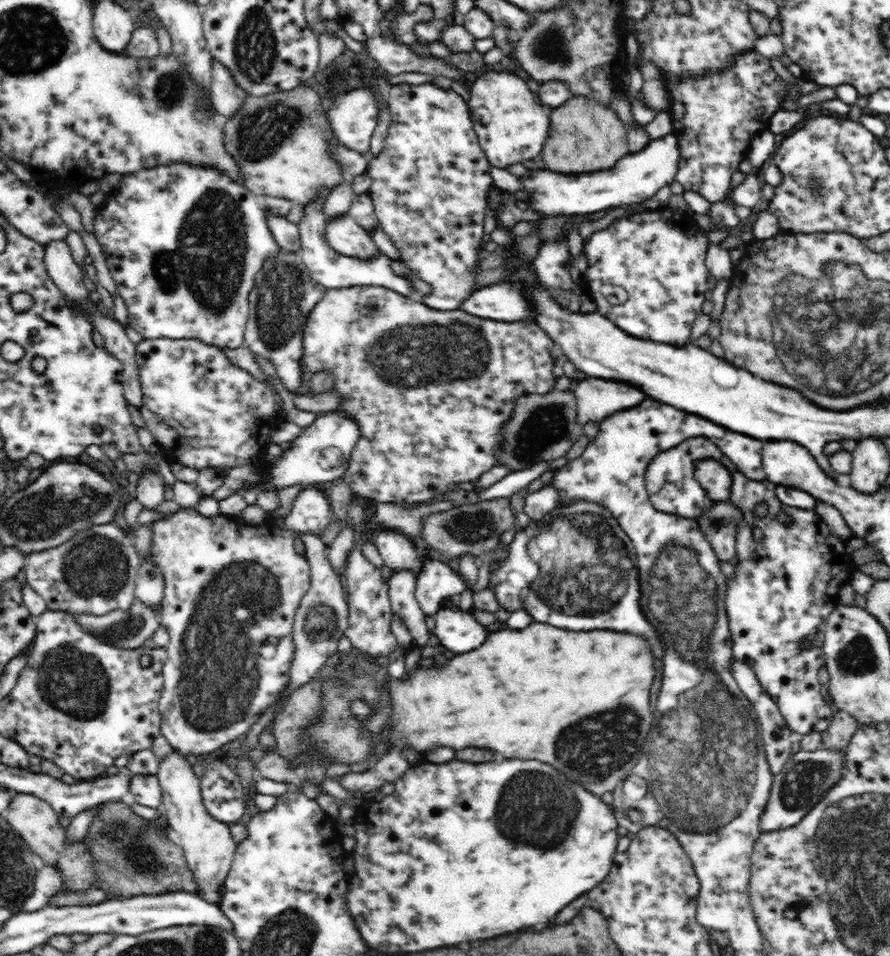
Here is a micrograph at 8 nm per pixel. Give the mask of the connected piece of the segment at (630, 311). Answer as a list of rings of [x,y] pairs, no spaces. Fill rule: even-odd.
[[[643,211],[641,213],[633,213],[628,215],[626,218],[621,218],[615,220],[607,228],[598,230],[594,232],[586,241],[583,242],[583,252],[588,259],[588,269],[586,270],[586,276],[583,279],[583,286],[585,292],[587,292],[596,303],[597,313],[602,317],[608,318],[613,324],[616,324],[617,328],[628,333],[630,336],[636,337],[642,340],[651,340],[652,342],[670,344],[675,346],[684,346],[690,342],[690,334],[692,333],[693,324],[688,324],[688,322],[694,323],[698,314],[702,314],[702,303],[709,298],[709,292],[711,290],[712,284],[708,280],[709,271],[705,266],[705,257],[708,251],[708,236],[702,227],[699,227],[697,223],[691,219],[682,219],[682,214],[680,212],[657,212],[657,211]],[[606,284],[611,284],[612,286],[620,286],[624,288],[628,299],[621,304],[611,304],[604,296],[602,292],[602,286]]]

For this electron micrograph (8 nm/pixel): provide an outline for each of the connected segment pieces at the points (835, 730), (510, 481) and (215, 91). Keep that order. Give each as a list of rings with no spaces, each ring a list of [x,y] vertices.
[[[843,710],[834,712],[830,726],[822,733],[822,749],[845,751],[858,728],[859,723],[853,716]]]
[[[542,461],[541,463],[535,464],[532,468],[509,473],[488,488],[480,489],[478,498],[481,501],[487,501],[495,498],[511,497],[514,492],[525,486],[527,487],[536,478],[539,478],[541,474],[544,474],[549,466],[551,466],[550,461]]]
[[[215,60],[210,84],[210,98],[214,112],[230,118],[241,107],[247,95],[247,92],[236,84],[232,73]]]

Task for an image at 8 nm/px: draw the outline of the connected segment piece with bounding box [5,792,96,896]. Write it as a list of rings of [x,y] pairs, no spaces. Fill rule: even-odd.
[[[16,793],[10,802],[10,813],[6,820],[11,827],[20,834],[29,846],[29,849],[38,855],[46,866],[55,866],[61,871],[62,890],[58,890],[55,895],[61,892],[78,891],[82,892],[88,888],[95,888],[94,864],[92,853],[87,849],[83,839],[76,841],[72,845],[66,845],[65,829],[58,823],[56,811],[50,807],[50,804],[32,794]]]

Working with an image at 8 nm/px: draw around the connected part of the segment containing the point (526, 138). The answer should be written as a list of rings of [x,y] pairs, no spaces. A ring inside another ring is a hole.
[[[508,71],[483,72],[471,86],[467,102],[479,145],[491,166],[506,168],[536,158],[550,130],[550,118],[544,106],[538,104],[526,81]]]

